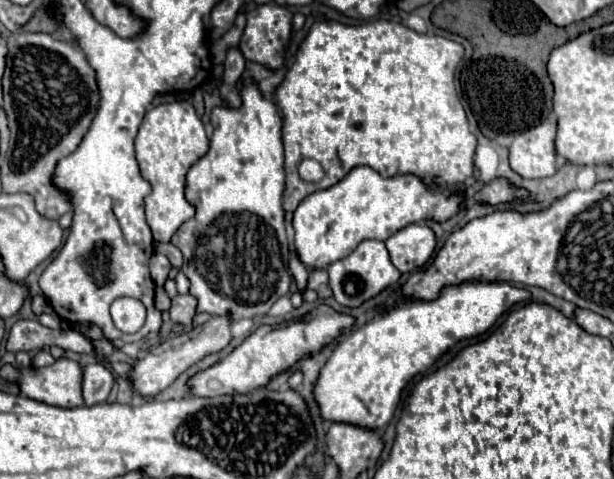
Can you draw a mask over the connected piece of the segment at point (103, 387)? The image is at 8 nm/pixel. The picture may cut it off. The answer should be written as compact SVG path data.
M91 363L83 369L83 399L85 405L101 403L109 397L115 383L113 373L103 363Z

